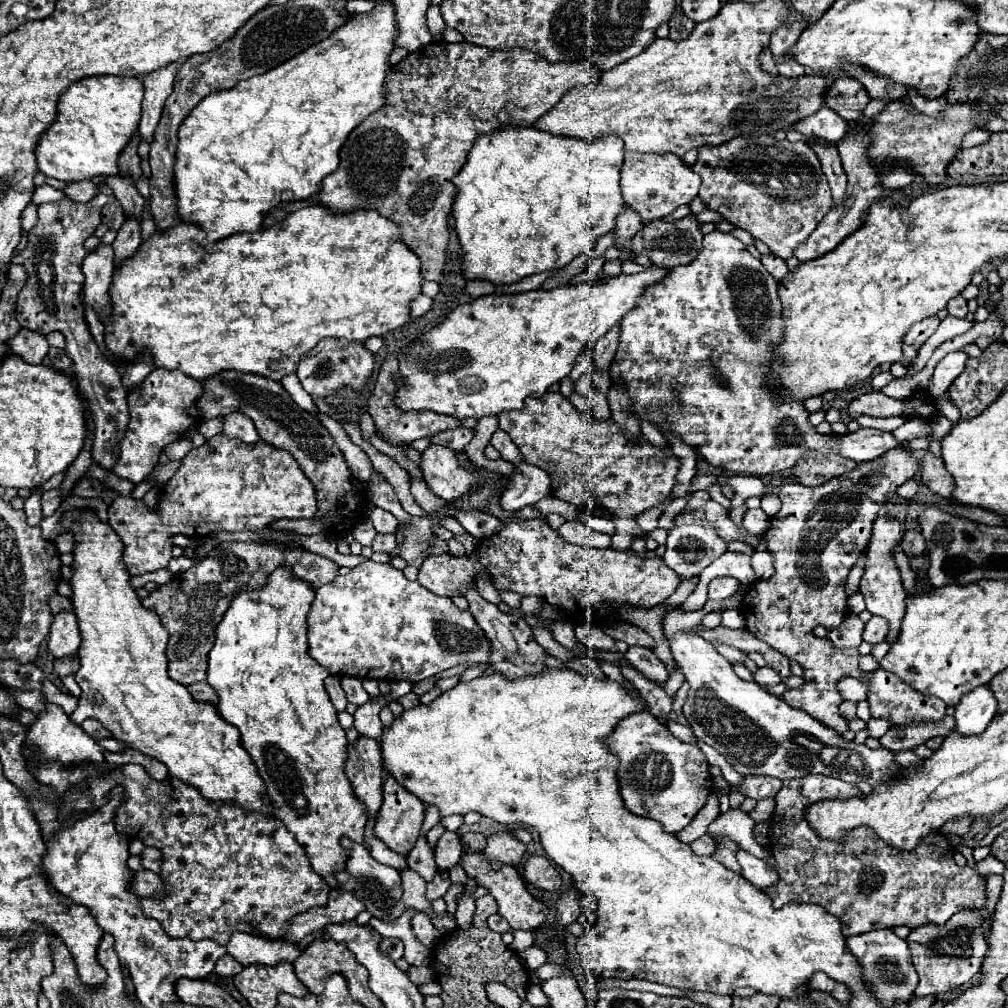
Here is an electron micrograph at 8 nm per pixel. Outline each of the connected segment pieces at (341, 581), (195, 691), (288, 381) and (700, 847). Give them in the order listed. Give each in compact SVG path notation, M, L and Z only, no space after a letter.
M370 559L354 567L348 575L338 575L332 583L322 585L316 591L306 623L310 657L336 677L352 675L360 679L406 679L410 683L418 683L460 663L466 663L468 667L478 663L488 665L490 657L490 643L470 611L460 611L448 597L438 597L426 591L420 583L408 581L402 571L392 565L374 563Z
M192 683L190 685L190 693L194 695L194 699L200 699L200 701L210 701L210 703L216 703L216 693L208 687L208 683Z
M295 373L292 375L286 375L286 377L282 377L282 387L290 393L290 397L302 407L302 409L306 409L308 413L318 413L318 409L316 409L316 405L312 403L312 397L302 389L302 385L300 385L300 381L298 381L298 377L296 377Z
M704 835L704 837L696 839L696 841L692 841L690 847L692 847L692 851L696 855L712 855L714 853L714 839L710 835Z

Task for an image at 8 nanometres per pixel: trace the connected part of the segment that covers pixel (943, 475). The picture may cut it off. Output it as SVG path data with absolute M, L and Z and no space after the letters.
M926 451L926 457L922 457L922 469L920 469L920 475L922 475L922 483L938 493L940 497L946 497L950 499L952 491L954 491L954 479L952 475L946 471L944 467L944 461L936 455L932 455L930 451Z

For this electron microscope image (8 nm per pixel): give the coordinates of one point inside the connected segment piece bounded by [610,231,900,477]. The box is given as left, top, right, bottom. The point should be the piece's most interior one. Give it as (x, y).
(703, 336)

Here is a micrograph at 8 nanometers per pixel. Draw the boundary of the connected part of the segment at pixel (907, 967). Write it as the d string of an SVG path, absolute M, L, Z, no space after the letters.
M876 929L876 931L848 937L846 947L856 957L856 961L862 965L862 971L864 971L862 975L866 979L866 985L870 985L870 989L876 991L878 999L882 999L886 1007L892 1007L896 1003L908 1003L912 999L914 989L918 985L918 973L912 965L908 943L896 937L892 929Z

